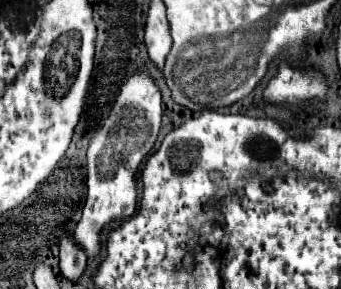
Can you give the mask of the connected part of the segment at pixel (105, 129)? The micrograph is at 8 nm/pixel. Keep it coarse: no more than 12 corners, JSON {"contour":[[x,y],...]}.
{"contour":[[145,71],[121,87],[87,151],[73,233],[87,259],[135,213],[139,167],[161,127]]}

